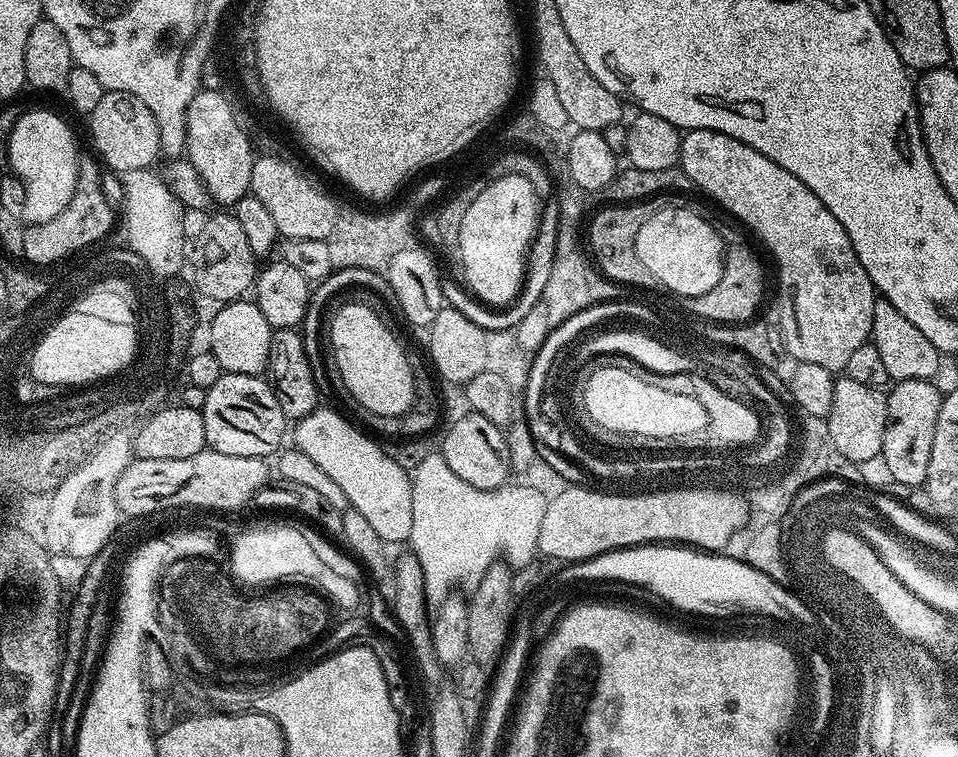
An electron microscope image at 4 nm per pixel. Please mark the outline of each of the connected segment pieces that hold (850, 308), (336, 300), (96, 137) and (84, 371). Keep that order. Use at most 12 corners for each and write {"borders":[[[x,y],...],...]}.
{"borders":[[[721,132],[679,167],[772,251],[787,355],[843,373],[876,287],[794,174]],[[337,268],[312,289],[302,325],[306,359],[325,405],[358,406],[332,382],[328,325],[343,304],[391,321],[387,275]],[[105,91],[86,118],[95,155],[117,174],[161,159],[146,102]],[[70,314],[30,358],[40,383],[92,384],[135,359],[136,331]]]}

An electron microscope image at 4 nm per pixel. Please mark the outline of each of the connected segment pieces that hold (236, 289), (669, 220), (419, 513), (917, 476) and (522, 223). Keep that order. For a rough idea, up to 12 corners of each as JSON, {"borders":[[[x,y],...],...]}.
{"borders":[[[235,214],[196,232],[196,288],[223,306],[253,291],[258,257]],[[690,208],[638,230],[637,256],[676,298],[722,278],[726,245]],[[436,450],[410,475],[429,605],[537,559],[549,501],[478,490]],[[898,380],[880,455],[892,481],[923,485],[942,392]],[[521,176],[488,180],[462,218],[460,264],[508,304],[541,201]]]}

